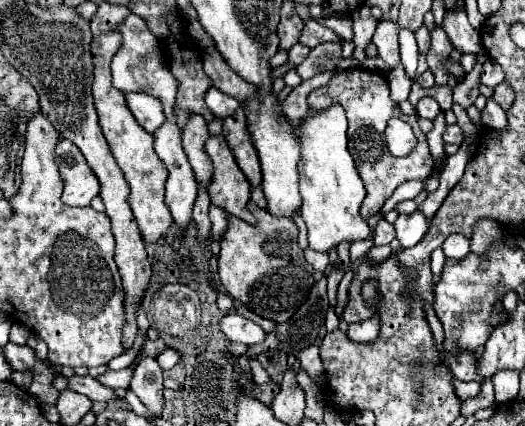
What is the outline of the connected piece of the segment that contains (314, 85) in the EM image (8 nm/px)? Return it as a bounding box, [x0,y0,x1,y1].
[282,70,338,120]

